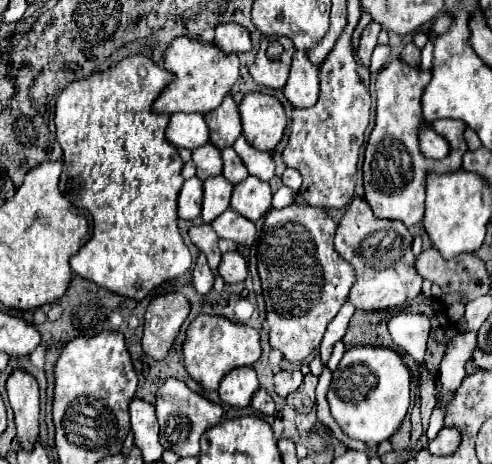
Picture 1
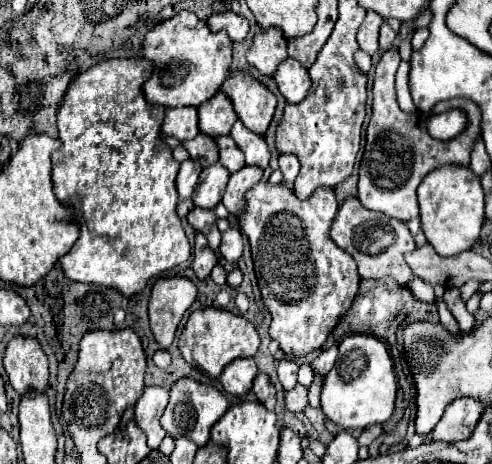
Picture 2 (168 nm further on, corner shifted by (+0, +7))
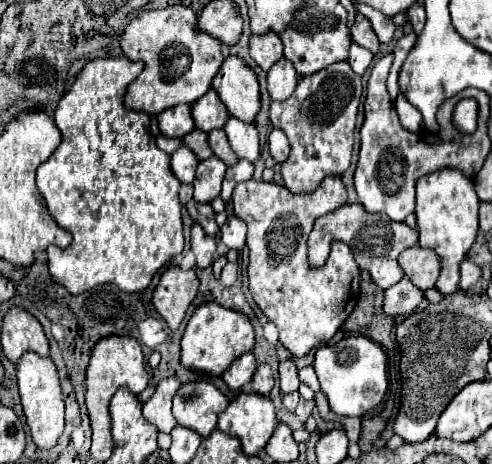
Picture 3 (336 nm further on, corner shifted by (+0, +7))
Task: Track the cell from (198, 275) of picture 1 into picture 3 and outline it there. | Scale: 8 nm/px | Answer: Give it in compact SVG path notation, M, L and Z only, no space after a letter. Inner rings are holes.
M194 224L192 226L192 252L196 254L196 266L198 268L208 268L214 262L214 254L216 254L216 242L214 238L206 236L206 232Z

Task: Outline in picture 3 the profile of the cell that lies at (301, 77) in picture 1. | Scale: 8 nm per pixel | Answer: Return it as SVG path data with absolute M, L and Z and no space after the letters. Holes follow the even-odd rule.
M286 58L278 60L270 70L268 70L268 92L272 96L272 100L286 100L294 94L296 84L298 84L300 76L294 68L294 64Z

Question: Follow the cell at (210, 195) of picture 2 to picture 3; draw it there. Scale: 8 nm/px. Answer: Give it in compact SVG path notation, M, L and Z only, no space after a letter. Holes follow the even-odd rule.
M212 156L208 160L202 160L196 170L194 200L212 202L216 196L220 196L220 186L222 186L224 174L226 174L226 164L220 162L220 158Z

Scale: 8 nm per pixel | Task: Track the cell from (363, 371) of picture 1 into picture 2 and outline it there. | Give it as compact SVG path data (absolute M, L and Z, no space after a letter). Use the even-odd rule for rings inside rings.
M352 334L338 344L334 368L322 380L320 408L326 418L346 430L362 430L368 424L382 424L394 412L396 374L386 344L368 334Z

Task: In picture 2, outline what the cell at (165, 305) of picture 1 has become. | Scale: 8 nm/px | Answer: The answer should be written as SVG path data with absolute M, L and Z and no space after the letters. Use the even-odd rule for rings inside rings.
M186 276L160 278L150 294L150 324L160 348L168 348L186 310L196 300L196 286Z

